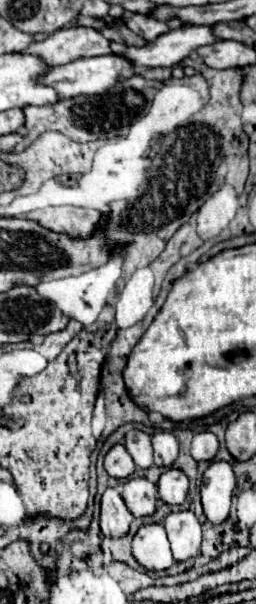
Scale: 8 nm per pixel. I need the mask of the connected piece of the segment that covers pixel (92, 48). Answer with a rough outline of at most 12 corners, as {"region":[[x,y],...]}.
{"region":[[86,27],[58,29],[22,53],[48,65],[108,55],[108,39]]}

